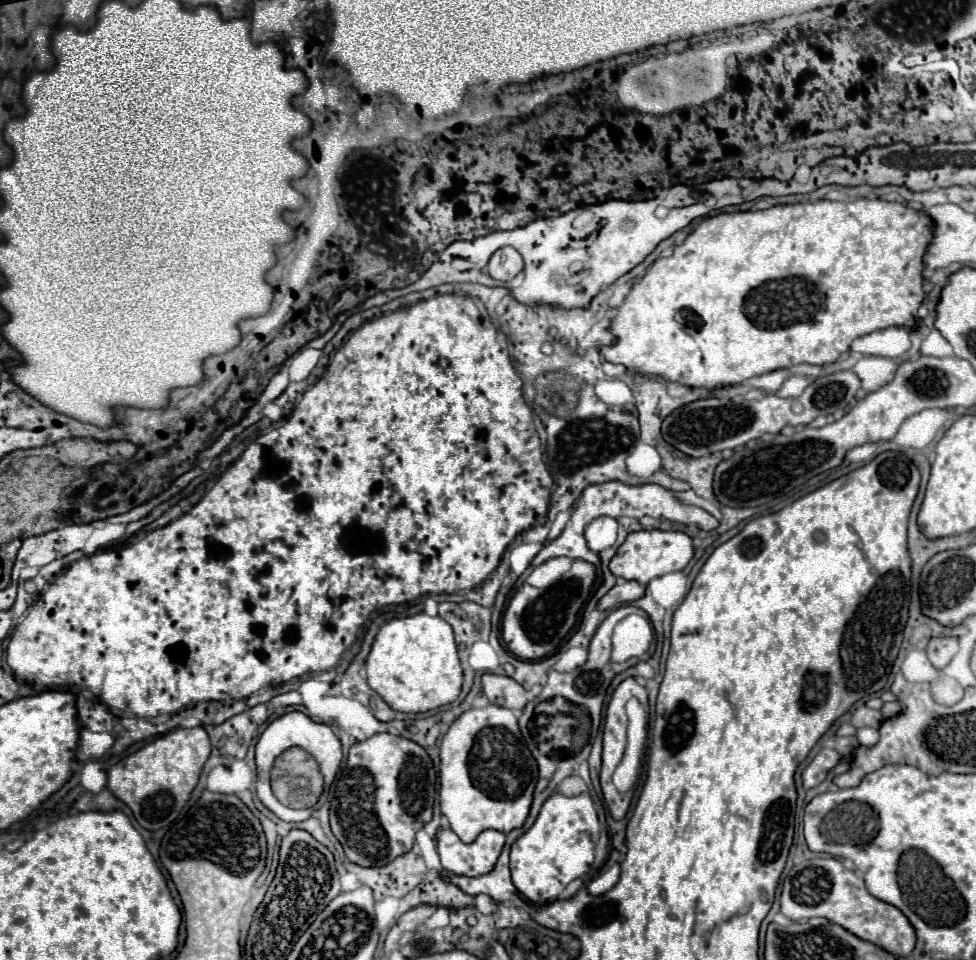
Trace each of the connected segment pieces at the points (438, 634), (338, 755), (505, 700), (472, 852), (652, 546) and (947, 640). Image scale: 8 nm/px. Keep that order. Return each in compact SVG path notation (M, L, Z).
M426 612L384 622L372 642L364 668L368 686L398 712L418 714L434 710L454 702L462 688L462 668L452 626L440 616L428 616Z
M286 712L284 716L272 720L266 730L260 734L258 738L258 744L256 744L256 772L258 772L258 778L256 778L256 794L260 798L260 802L272 810L280 820L286 820L286 822L302 822L302 820L308 820L312 816L310 810L292 810L292 808L286 808L284 804L280 804L274 794L272 794L272 788L270 788L270 768L272 768L272 762L288 748L292 746L300 746L302 750L310 752L318 766L320 766L320 772L324 774L324 780L330 784L334 780L334 776L338 774L340 770L340 762L342 762L342 744L338 740L338 736L332 732L332 728L328 724L322 724L322 722L314 722L312 718L308 718L306 714L302 712Z
M484 674L482 676L482 692L492 704L522 710L526 706L526 690L510 676L500 674Z
M440 828L436 842L442 868L460 876L488 874L502 852L504 838L498 830L486 830L474 842L464 844L452 830Z
M656 529L638 530L627 536L625 542L618 548L616 556L610 560L608 568L616 578L648 584L650 580L654 580L658 576L682 570L692 556L694 556L692 538L684 532L676 532L676 530L662 532L662 530Z
M940 636L940 638L930 638L928 642L928 658L936 668L944 668L952 656L958 652L958 638L956 636Z

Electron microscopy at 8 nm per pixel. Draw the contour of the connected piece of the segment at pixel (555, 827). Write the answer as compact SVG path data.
M554 792L540 808L536 822L510 850L510 872L518 892L532 904L558 900L560 892L574 878L584 876L594 862L594 846L600 836L600 822L590 794L564 796Z

